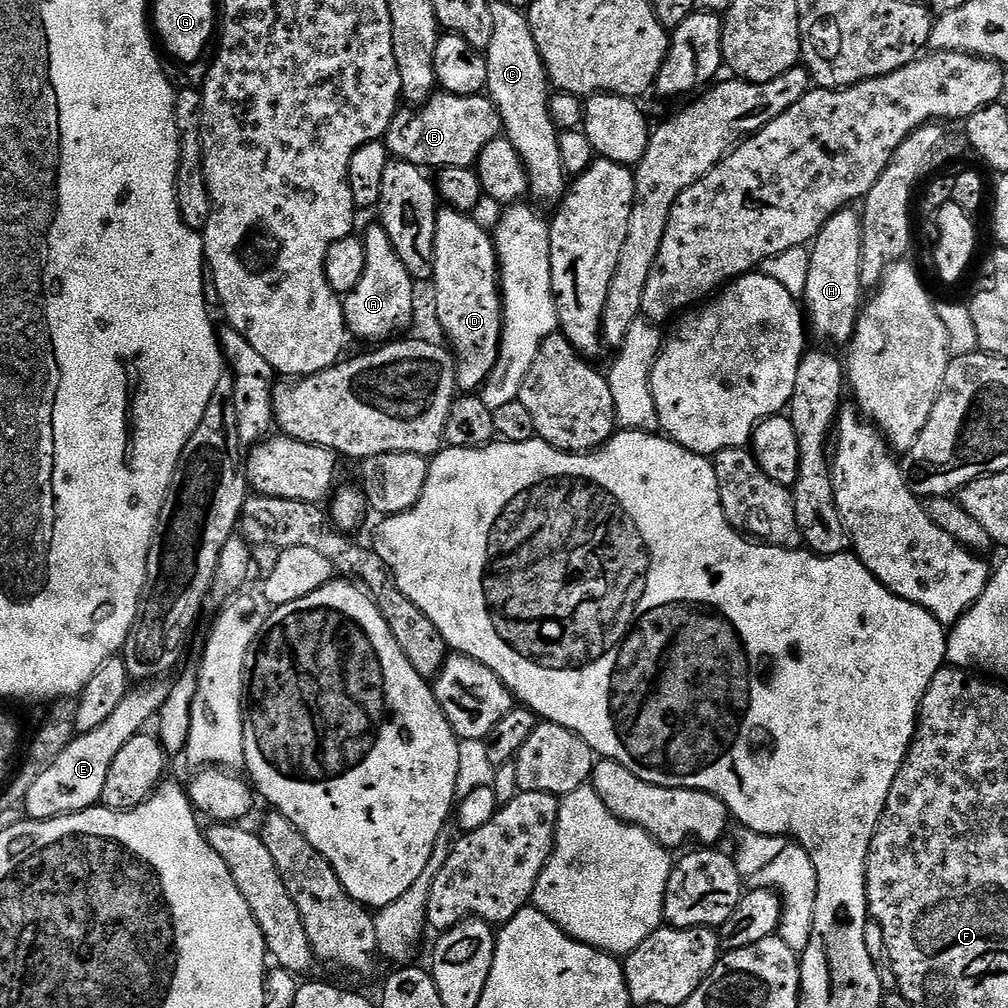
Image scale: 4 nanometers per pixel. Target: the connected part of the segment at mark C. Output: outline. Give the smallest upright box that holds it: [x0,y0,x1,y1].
[486,3,570,205]

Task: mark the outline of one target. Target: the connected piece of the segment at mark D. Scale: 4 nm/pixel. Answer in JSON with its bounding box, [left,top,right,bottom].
[431,206,504,394]

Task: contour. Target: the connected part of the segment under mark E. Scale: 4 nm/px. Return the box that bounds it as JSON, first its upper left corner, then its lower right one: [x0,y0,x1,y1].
[22,682,168,820]

